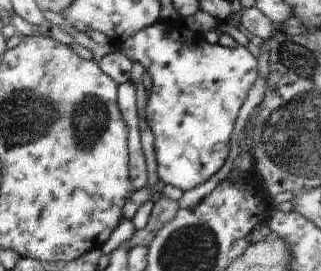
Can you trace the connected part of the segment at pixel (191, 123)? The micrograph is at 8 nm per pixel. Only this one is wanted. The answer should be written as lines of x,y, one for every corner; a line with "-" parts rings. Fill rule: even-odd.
182,19
178,20
160,20
154,25
147,26
137,32
135,35
130,36
124,42
119,45
119,48
123,50
123,54
126,55
133,63
140,62
148,72
150,72
150,78
152,78
152,88
147,93
146,102
146,122
148,126
151,126
152,134
154,135
154,154
156,155
157,173
158,178
166,185
172,185
186,192
186,190
192,190
199,184
206,182
213,174
216,174
224,162
230,150
230,135
233,130
234,121
238,116
238,110
242,106
248,90
252,88
252,84
259,76
258,61
244,45
237,43
233,47
223,47
219,42
215,45
211,45
206,42
201,35
194,33
187,25
187,22

